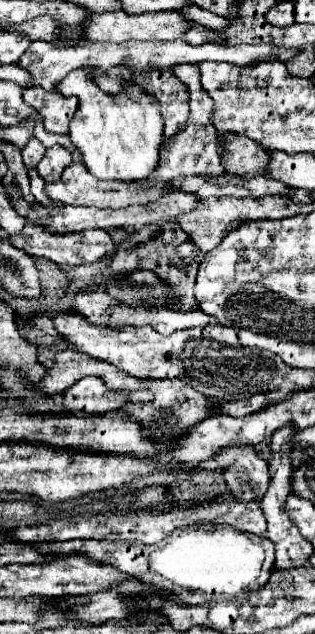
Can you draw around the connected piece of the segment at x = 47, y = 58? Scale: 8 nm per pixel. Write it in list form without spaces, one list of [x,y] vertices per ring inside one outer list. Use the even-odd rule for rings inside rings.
[[[34,40],[30,42],[28,50],[22,58],[20,58],[20,66],[26,66],[26,70],[32,74],[32,80],[36,82],[36,86],[42,86],[44,90],[56,90],[56,86],[72,72],[78,70],[80,66],[100,66],[100,68],[108,68],[108,66],[116,66],[116,64],[126,64],[126,66],[136,66],[138,70],[144,68],[172,68],[174,64],[184,64],[184,62],[230,62],[236,66],[252,66],[258,62],[268,62],[268,60],[276,60],[276,62],[290,62],[292,58],[296,58],[294,50],[286,50],[286,48],[278,48],[272,44],[240,44],[240,46],[222,46],[222,44],[204,44],[204,46],[190,46],[184,40],[176,40],[176,42],[122,42],[122,44],[112,44],[112,42],[86,42],[86,44],[78,44],[78,46],[54,46],[42,40]]]

